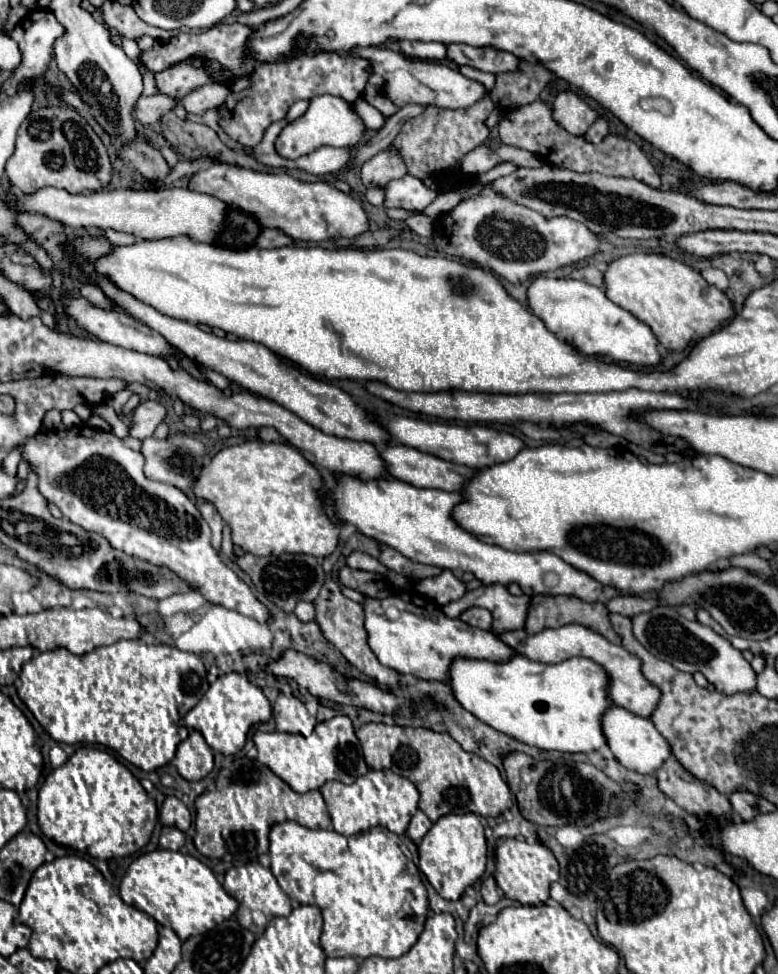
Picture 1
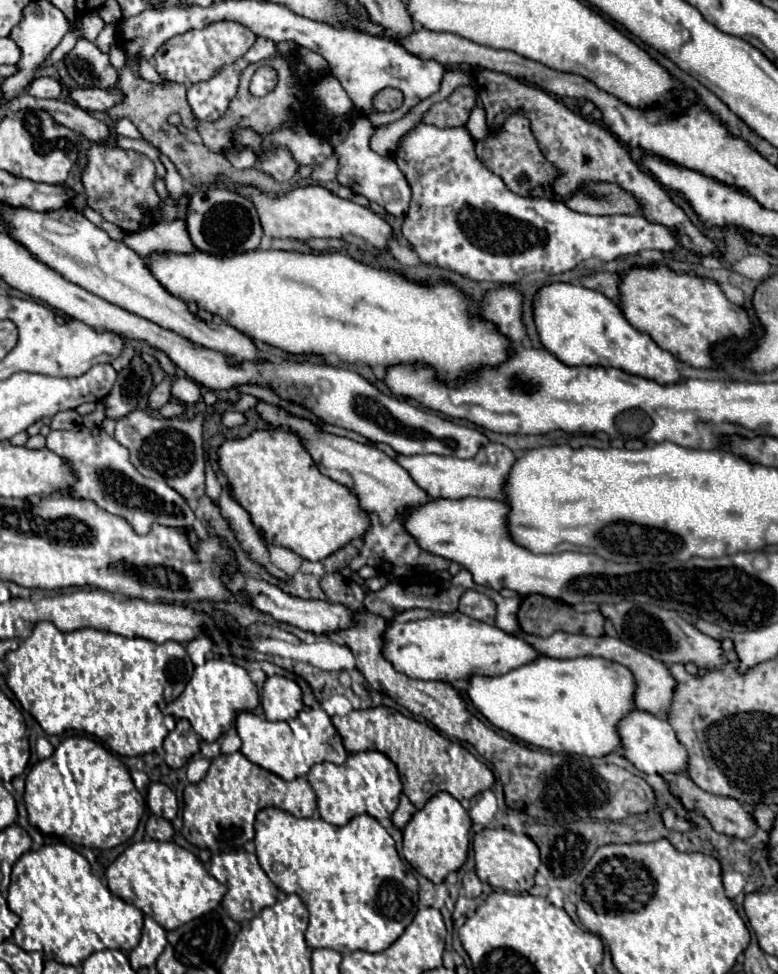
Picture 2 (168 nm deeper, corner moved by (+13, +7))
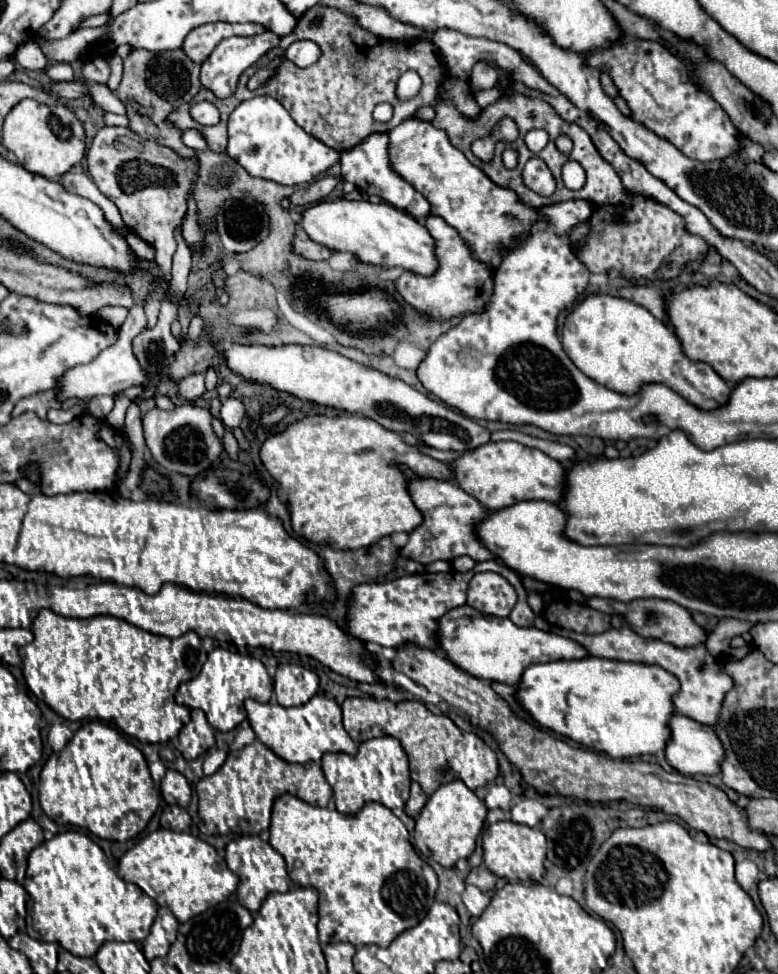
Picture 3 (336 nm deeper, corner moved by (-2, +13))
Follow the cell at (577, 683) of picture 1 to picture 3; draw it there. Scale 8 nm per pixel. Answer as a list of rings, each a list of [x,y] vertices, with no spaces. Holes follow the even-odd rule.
[[[585,657],[579,661],[551,661],[531,665],[521,679],[521,689],[517,689],[517,699],[533,715],[533,719],[565,735],[589,749],[607,753],[609,757],[641,757],[663,753],[671,739],[671,717],[675,713],[673,697],[679,693],[679,679],[659,665],[613,661],[601,657]]]

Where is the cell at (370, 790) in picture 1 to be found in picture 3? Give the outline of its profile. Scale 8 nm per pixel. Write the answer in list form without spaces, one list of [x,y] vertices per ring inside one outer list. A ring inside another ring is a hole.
[[[385,735],[377,739],[367,739],[359,745],[359,751],[355,755],[325,753],[321,759],[321,767],[333,789],[337,811],[341,813],[353,815],[371,801],[377,801],[389,809],[397,809],[403,807],[409,799],[409,761],[401,743],[395,737]]]

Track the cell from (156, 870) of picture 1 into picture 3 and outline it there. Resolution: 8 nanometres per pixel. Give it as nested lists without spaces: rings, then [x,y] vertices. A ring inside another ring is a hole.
[[[157,829],[129,849],[119,861],[119,877],[141,887],[159,905],[169,907],[181,923],[225,901],[239,883],[239,877],[207,841],[171,829]]]

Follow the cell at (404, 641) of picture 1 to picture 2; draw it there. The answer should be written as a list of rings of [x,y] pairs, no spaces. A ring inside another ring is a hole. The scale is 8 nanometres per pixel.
[[[426,609],[400,611],[388,619],[388,627],[384,629],[384,659],[388,659],[396,671],[424,681],[468,679],[476,673],[496,677],[536,657],[538,653],[526,641],[458,611],[454,615],[438,615]]]

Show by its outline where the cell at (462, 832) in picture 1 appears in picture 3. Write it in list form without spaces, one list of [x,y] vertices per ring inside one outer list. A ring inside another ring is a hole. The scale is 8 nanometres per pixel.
[[[453,781],[441,785],[421,809],[415,825],[415,847],[419,849],[419,841],[427,847],[429,857],[435,859],[443,867],[453,867],[457,859],[469,857],[475,849],[477,837],[483,829],[483,821],[487,817],[485,803],[463,783]]]

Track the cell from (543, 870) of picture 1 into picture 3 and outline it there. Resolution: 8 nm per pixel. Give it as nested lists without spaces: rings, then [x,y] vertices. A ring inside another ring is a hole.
[[[499,821],[489,825],[483,833],[483,861],[487,869],[509,881],[539,883],[545,873],[545,867],[543,867],[545,851],[547,851],[547,839],[535,827],[531,829],[527,825],[519,825],[513,821]]]

